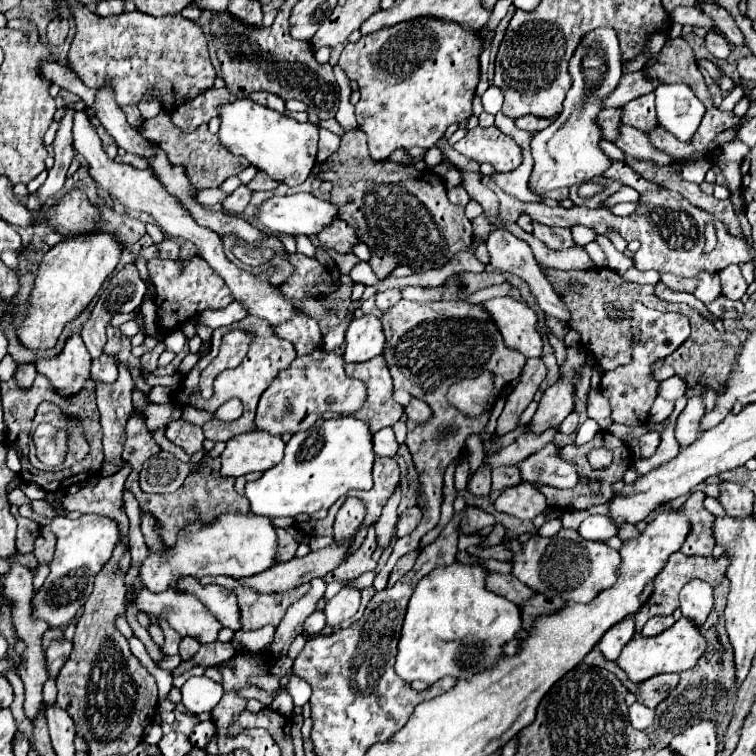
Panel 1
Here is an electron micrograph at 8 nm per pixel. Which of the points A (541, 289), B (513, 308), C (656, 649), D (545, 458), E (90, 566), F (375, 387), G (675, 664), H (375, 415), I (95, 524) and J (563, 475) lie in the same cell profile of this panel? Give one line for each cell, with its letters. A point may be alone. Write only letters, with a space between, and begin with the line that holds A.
A
B
C G
D J
E I
F H

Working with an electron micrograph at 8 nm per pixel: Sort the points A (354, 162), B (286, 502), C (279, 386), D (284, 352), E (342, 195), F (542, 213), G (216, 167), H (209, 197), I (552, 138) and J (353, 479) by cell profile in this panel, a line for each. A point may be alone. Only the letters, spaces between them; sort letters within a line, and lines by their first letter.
A E
B J
C
D
F
G
H
I

